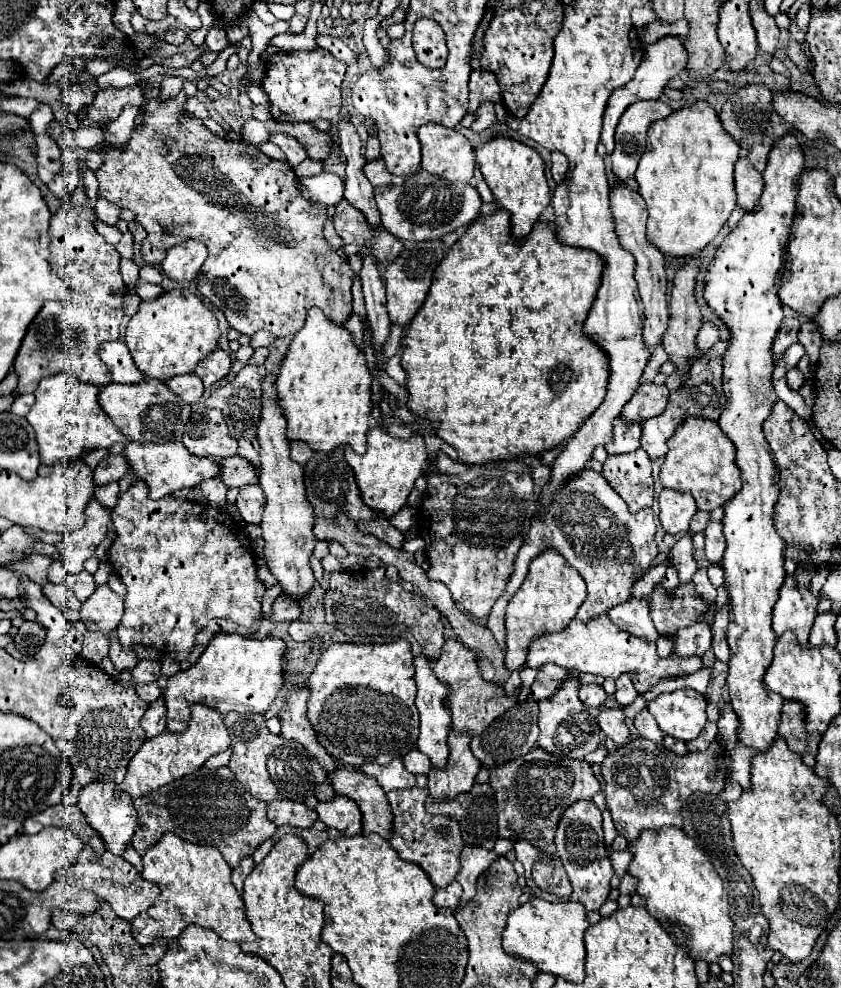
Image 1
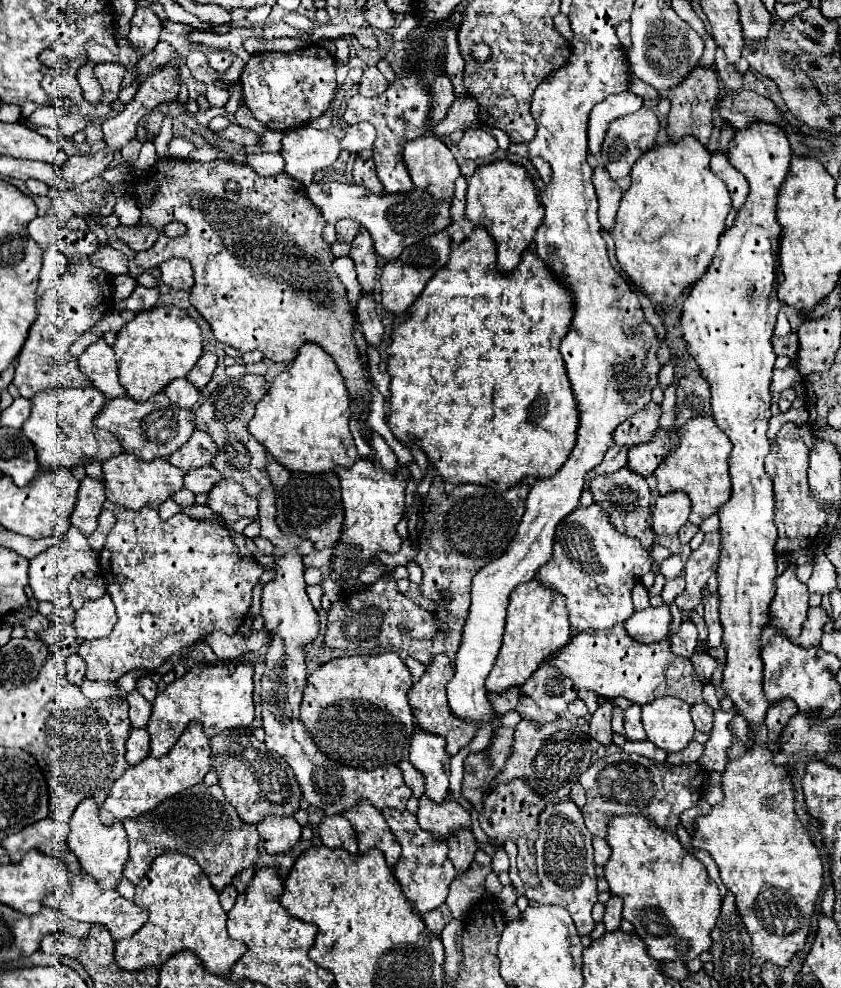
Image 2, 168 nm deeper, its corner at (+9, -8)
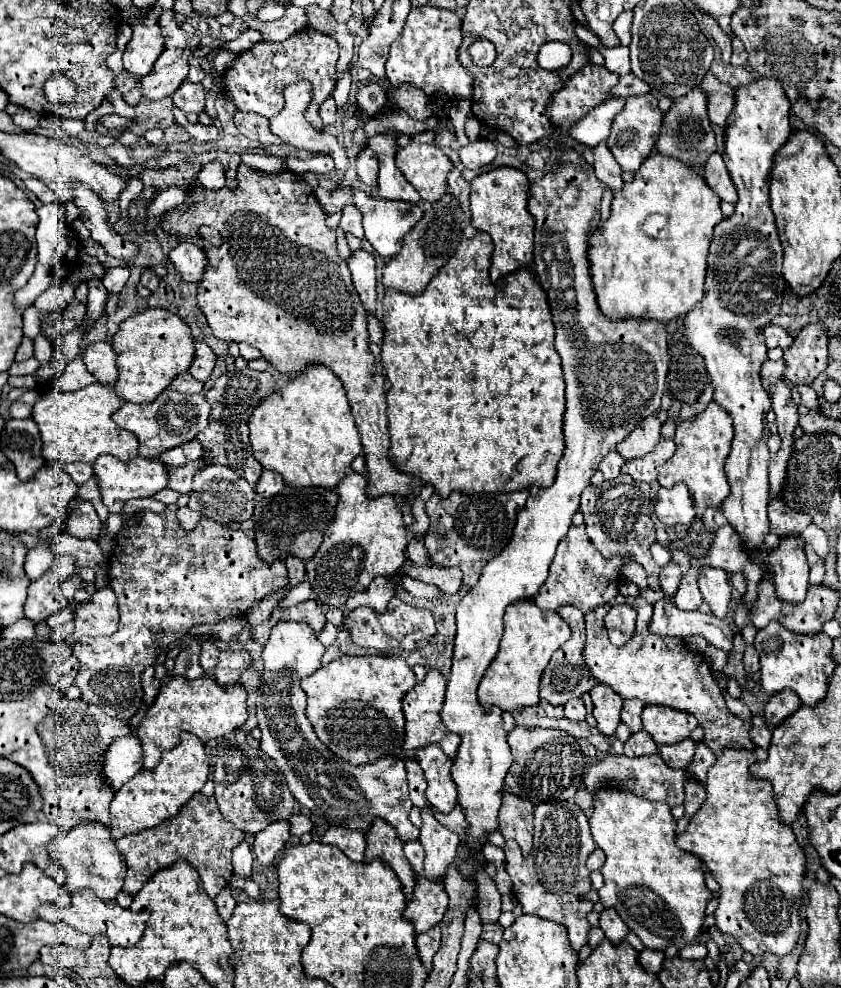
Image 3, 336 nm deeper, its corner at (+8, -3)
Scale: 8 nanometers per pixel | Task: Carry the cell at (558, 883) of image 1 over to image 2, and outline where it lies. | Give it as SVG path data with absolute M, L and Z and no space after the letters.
M514 779L508 785L500 785L494 791L490 791L484 799L484 811L480 815L480 825L484 833L498 841L504 843L506 839L512 839L518 845L518 871L520 879L528 887L536 887L538 875L536 875L536 851L534 851L534 841L538 837L538 817L542 809L546 807L544 799L524 783L526 779Z

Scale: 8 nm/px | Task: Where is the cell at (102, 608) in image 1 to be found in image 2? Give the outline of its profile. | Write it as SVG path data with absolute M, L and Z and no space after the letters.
M102 595L94 601L84 601L84 605L76 611L74 629L80 639L100 639L112 633L116 625L116 609L110 595Z

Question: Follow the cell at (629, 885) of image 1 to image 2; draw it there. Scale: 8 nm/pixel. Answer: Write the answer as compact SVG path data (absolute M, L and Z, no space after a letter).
M612 895L606 903L606 913L604 913L602 923L606 931L616 931L620 927L620 921L622 921L622 899Z

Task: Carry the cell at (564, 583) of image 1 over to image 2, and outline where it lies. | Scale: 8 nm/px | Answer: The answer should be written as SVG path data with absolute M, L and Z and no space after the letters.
M538 579L522 583L514 589L508 603L506 613L506 631L502 649L498 653L496 665L486 677L486 691L488 693L506 693L512 687L524 685L526 679L542 665L546 657L562 649L570 641L570 623L568 611L564 605L564 597L548 587L542 587Z

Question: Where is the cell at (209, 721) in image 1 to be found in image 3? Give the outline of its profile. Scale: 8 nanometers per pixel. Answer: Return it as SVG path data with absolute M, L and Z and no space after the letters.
M183 732L179 746L173 750L167 750L161 754L161 762L155 766L155 770L139 770L135 778L131 778L125 786L121 786L115 792L115 798L111 802L111 826L109 832L115 840L119 840L123 834L133 834L139 830L147 830L151 826L157 826L159 822L175 816L179 808L203 788L203 784L209 778L209 760L203 750L203 742L191 734Z

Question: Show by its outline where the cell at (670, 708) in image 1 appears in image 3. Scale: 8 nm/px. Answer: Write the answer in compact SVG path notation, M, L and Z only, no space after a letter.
M645 706L641 712L641 720L643 728L659 746L677 744L697 728L697 720L693 714L675 710L671 706Z

